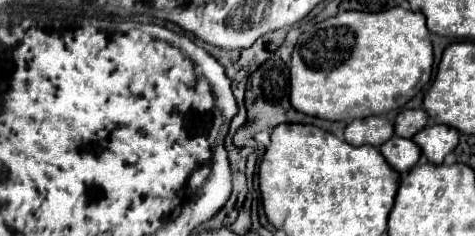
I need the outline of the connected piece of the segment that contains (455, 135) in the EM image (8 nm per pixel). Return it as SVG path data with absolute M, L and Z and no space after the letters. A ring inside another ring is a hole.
M433 125L433 127L425 127L421 129L413 141L419 145L419 149L423 151L423 155L431 161L431 163L443 163L445 155L449 155L457 143L459 143L459 131L451 129L449 125Z

